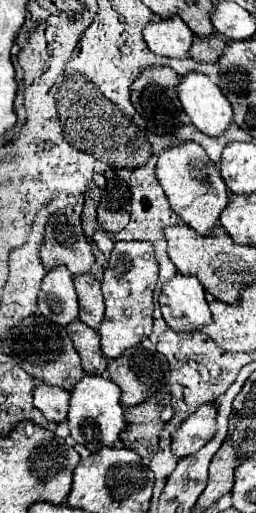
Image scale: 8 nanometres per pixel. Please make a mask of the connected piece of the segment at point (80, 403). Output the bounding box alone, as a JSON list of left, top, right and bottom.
[67,374,125,454]

